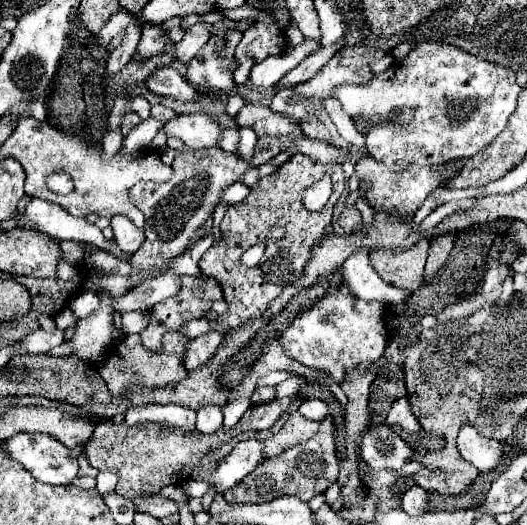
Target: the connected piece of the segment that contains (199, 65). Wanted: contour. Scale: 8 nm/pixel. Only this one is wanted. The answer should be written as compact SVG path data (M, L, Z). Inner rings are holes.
M230 29L222 35L214 35L188 63L186 77L200 91L230 91L236 87L232 81L234 49L242 39L242 31Z

